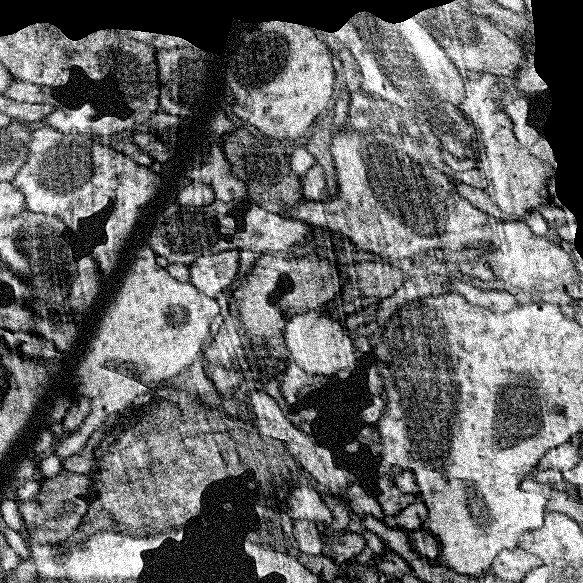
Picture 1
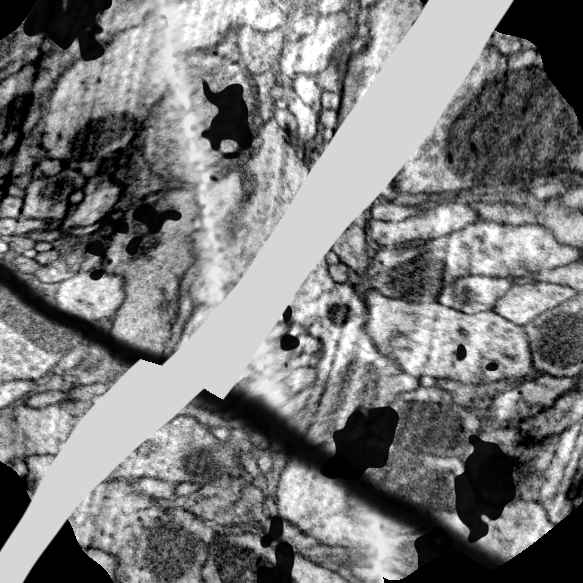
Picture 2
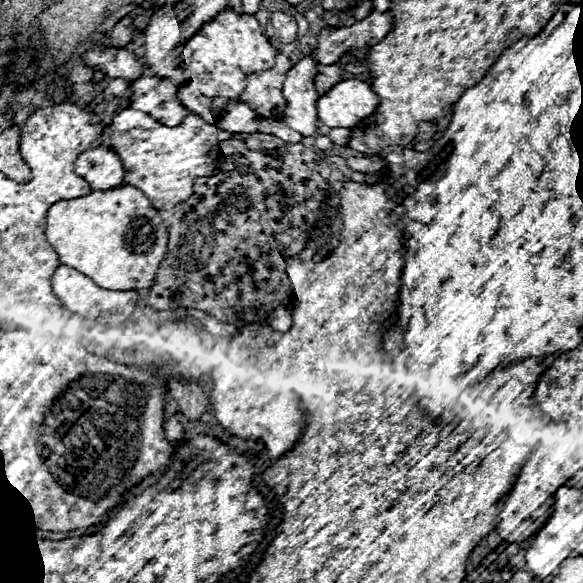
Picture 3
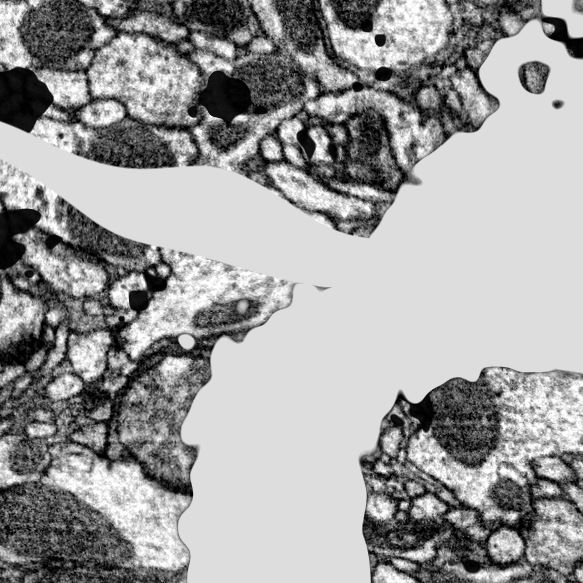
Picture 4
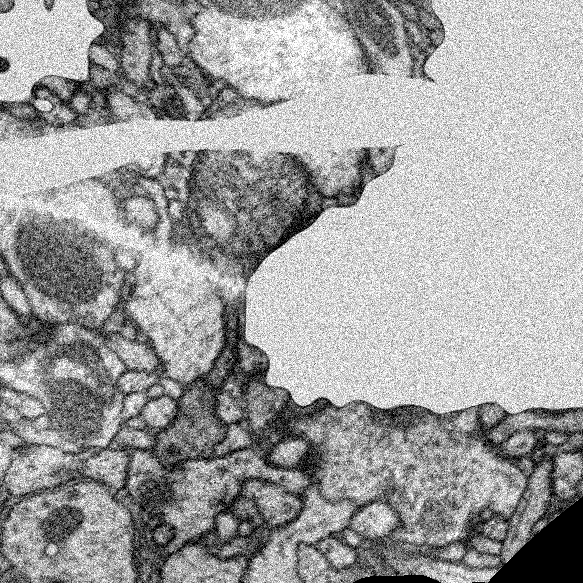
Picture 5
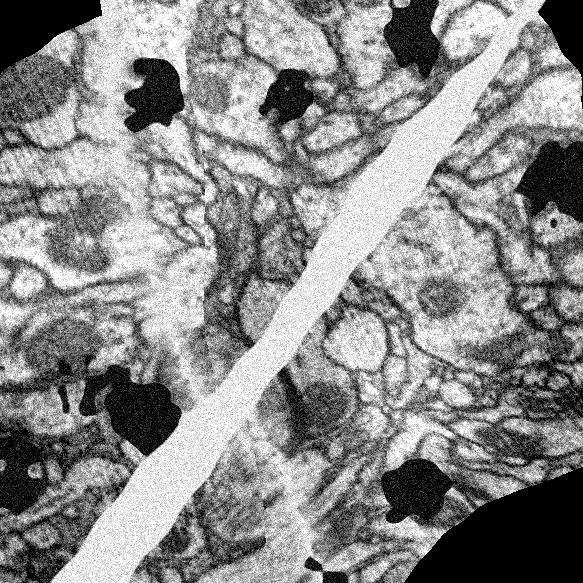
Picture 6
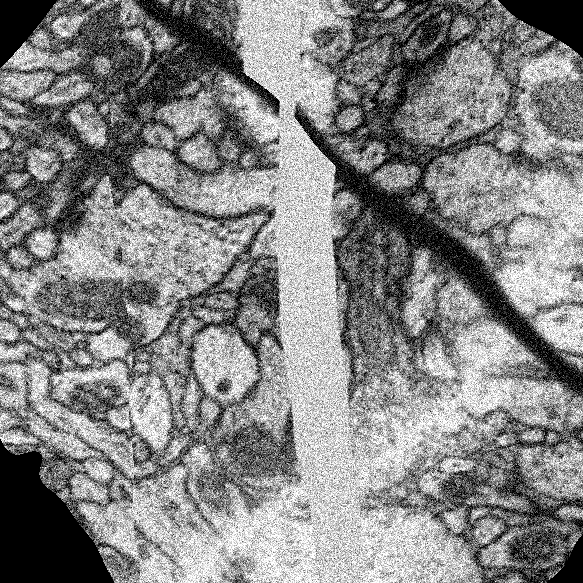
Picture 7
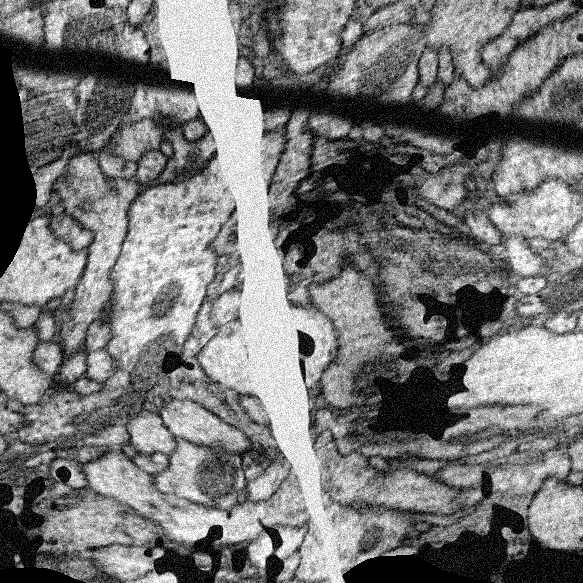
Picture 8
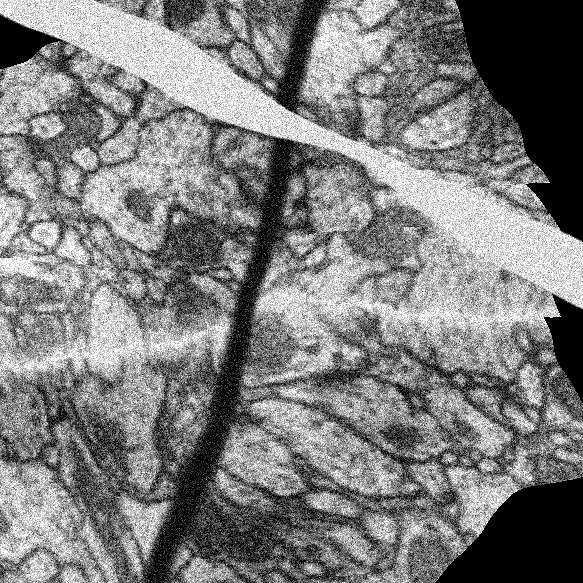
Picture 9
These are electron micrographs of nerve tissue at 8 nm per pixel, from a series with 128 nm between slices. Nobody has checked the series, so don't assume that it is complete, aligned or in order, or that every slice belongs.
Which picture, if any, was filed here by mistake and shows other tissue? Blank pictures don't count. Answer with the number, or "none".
3

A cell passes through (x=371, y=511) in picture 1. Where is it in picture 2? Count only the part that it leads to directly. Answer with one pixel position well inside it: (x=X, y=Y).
(x=92, y=209)

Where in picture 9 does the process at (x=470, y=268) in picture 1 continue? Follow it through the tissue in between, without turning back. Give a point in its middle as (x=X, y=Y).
(x=235, y=21)

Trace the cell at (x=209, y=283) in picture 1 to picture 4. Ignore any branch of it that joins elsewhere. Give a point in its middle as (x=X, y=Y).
(x=304, y=189)

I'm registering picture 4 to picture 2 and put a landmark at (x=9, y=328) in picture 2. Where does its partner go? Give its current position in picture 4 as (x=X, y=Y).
(x=499, y=374)

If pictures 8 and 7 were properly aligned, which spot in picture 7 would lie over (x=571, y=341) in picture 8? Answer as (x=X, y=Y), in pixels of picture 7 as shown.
(x=455, y=541)

